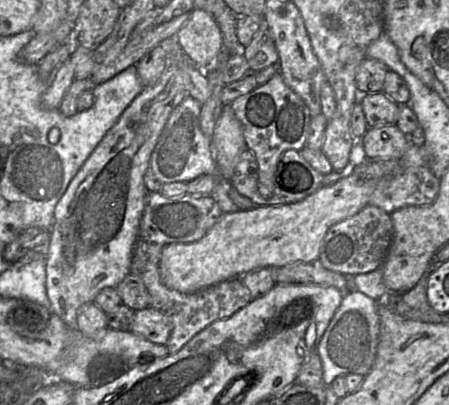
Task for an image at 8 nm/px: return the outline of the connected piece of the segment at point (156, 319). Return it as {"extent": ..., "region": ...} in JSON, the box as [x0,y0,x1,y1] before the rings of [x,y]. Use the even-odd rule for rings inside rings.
{"extent":[131,307,172,345],"region":[[[148,307],[135,312],[131,331],[152,343],[166,345],[172,322],[158,310]]]}

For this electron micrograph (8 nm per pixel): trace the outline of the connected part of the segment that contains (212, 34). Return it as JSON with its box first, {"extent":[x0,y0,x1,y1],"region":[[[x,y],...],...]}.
{"extent":[175,8,222,68],"region":[[[195,8],[175,34],[181,48],[198,67],[208,68],[222,50],[219,26],[204,10]]]}

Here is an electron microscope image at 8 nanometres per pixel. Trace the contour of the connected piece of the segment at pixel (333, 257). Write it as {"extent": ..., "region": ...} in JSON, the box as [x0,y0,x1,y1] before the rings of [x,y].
{"extent":[319,205,394,275],"region":[[[367,205],[357,214],[331,226],[324,236],[319,261],[331,271],[343,275],[357,275],[381,267],[394,237],[391,214],[377,206]]]}

